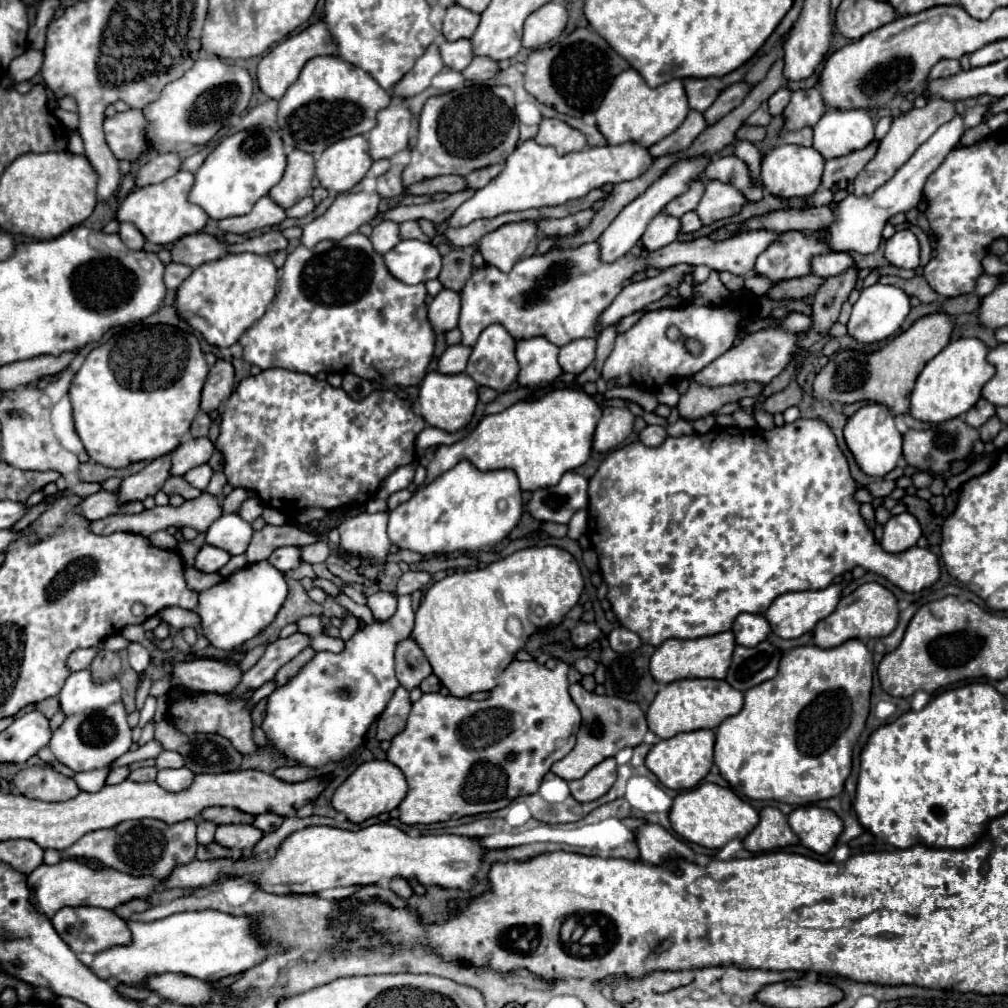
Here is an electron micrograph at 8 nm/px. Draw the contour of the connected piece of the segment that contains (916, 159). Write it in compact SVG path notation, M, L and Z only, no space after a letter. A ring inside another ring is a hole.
M991 103L989 105L975 105L973 109L965 111L963 115L955 115L949 123L943 123L933 133L933 137L929 137L915 151L915 155L895 173L895 177L889 183L885 183L883 187L879 187L871 197L855 197L855 195L845 197L833 209L835 223L829 227L829 239L827 239L831 249L833 251L849 251L849 253L851 251L855 251L855 253L873 253L873 251L877 251L877 247L881 243L881 231L883 231L887 219L897 215L897 213L905 213L905 211L917 207L927 177L943 163L947 153L959 143L961 135L967 129L977 127L977 125L981 125L985 121L989 109L991 109Z

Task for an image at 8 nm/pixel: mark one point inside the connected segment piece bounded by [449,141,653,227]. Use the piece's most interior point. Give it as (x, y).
(534, 176)

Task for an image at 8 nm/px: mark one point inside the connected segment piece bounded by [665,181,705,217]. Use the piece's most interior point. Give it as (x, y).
(690, 199)

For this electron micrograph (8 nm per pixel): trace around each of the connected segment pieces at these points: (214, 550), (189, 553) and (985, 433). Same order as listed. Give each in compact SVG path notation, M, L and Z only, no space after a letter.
M205 545L197 559L195 559L195 567L199 571L205 571L205 573L213 573L213 571L219 571L223 565L227 565L231 559L231 555L227 551L221 551L219 547L209 547Z
M177 533L175 537L177 537L177 541L179 541L177 551L181 553L185 565L191 567L191 565L193 565L193 559L195 559L195 555L197 555L197 551L205 545L205 533L199 533L193 541L183 541L183 539L179 539L179 533Z
M993 415L993 419L989 419L985 425L981 425L979 427L979 435L981 435L981 441L983 443L987 443L987 441L991 441L997 433L999 433L999 429L1001 429L1001 421L999 421L999 417L997 415Z

